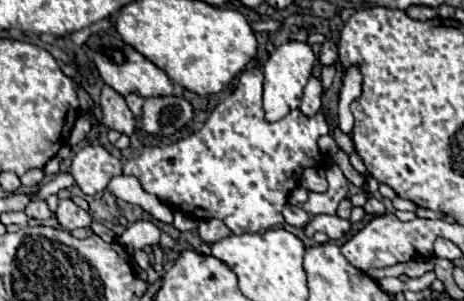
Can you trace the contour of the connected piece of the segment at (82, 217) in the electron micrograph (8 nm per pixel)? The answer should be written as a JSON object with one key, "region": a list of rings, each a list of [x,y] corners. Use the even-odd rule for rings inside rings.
{"region":[[[69,198],[59,202],[57,208],[57,220],[65,230],[75,230],[75,228],[83,228],[83,226],[91,226],[91,216],[79,208],[77,204],[73,204]]]}

